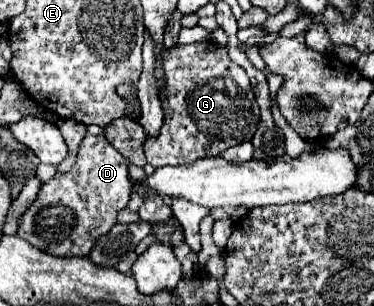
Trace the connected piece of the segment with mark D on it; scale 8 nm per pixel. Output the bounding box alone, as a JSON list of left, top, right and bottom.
[17,135,131,257]

